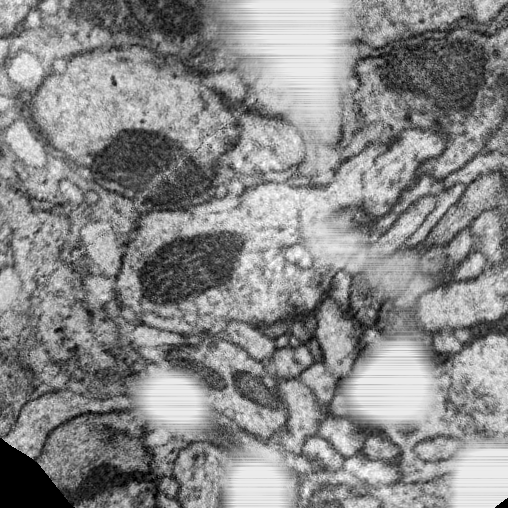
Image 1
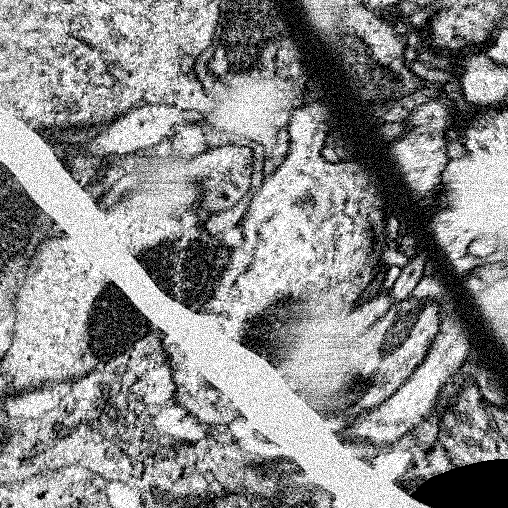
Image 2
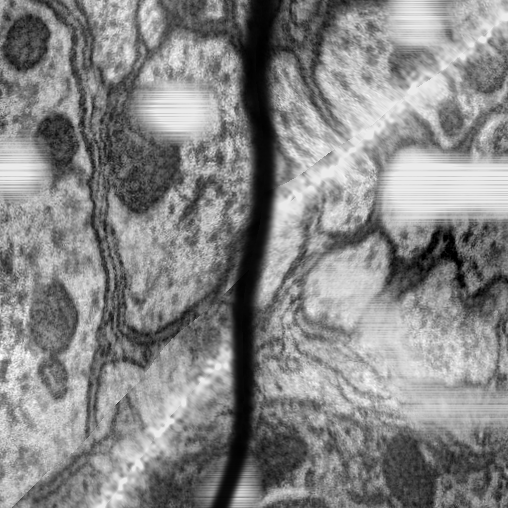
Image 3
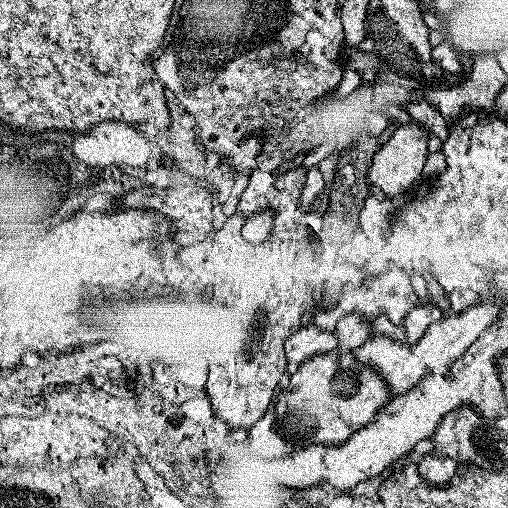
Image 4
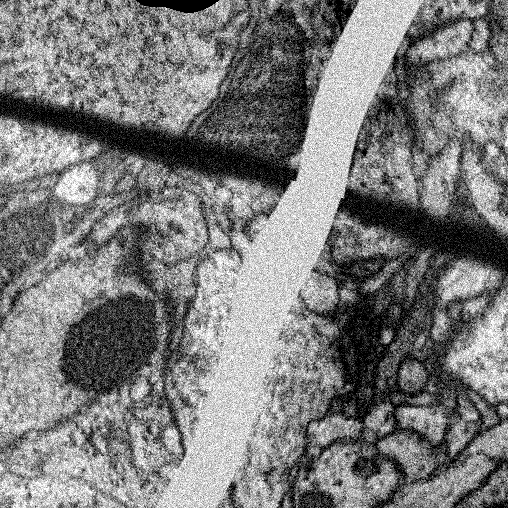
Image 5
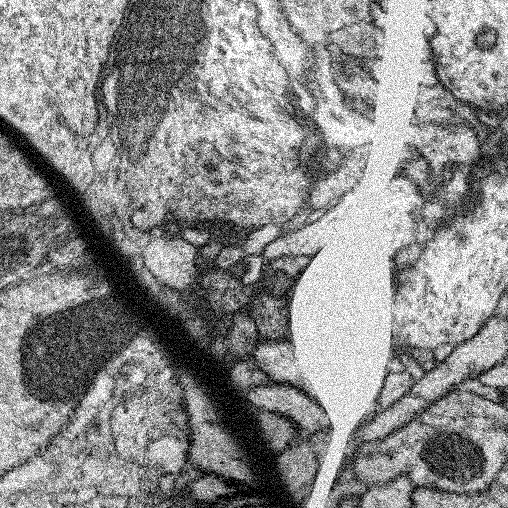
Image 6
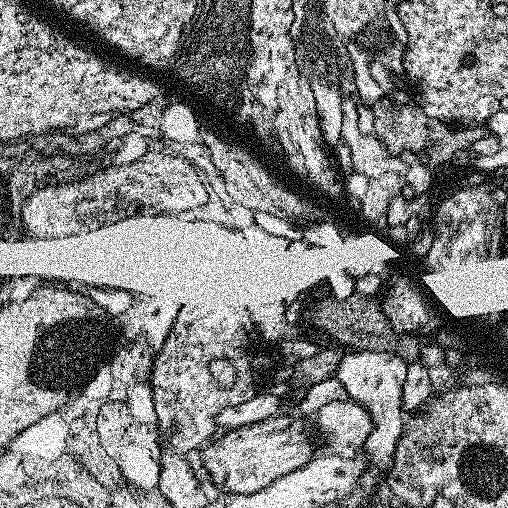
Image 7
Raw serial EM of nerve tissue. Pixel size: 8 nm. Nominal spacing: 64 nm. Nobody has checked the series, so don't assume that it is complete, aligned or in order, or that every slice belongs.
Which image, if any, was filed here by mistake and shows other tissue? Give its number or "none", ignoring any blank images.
3

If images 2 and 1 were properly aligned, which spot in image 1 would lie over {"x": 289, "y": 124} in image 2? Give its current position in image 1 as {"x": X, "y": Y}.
{"x": 344, "y": 166}

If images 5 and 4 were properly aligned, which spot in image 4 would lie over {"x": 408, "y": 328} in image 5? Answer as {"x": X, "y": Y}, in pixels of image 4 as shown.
{"x": 336, "y": 213}

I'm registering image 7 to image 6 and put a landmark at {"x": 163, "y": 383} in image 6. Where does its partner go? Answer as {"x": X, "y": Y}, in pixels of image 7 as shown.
{"x": 139, "y": 403}

